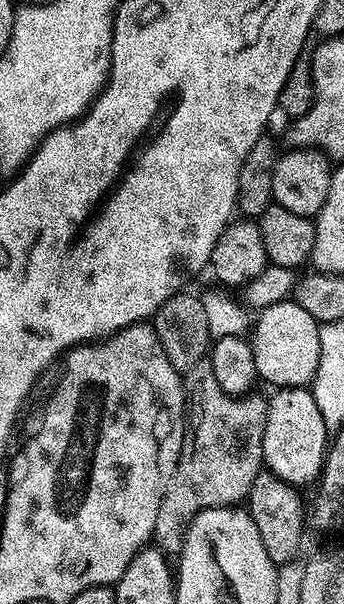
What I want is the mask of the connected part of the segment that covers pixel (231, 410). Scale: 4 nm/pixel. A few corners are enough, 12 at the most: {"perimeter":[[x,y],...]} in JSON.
{"perimeter":[[182,380],[184,442],[154,523],[179,554],[265,468],[268,397]]}

